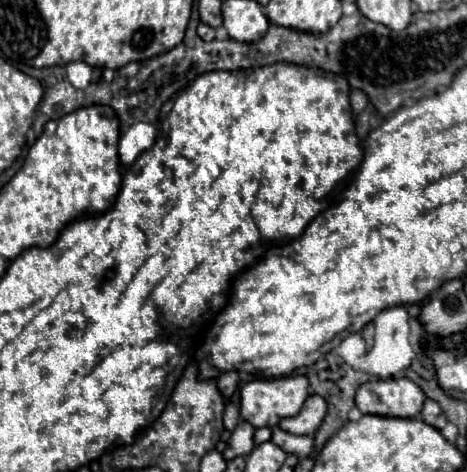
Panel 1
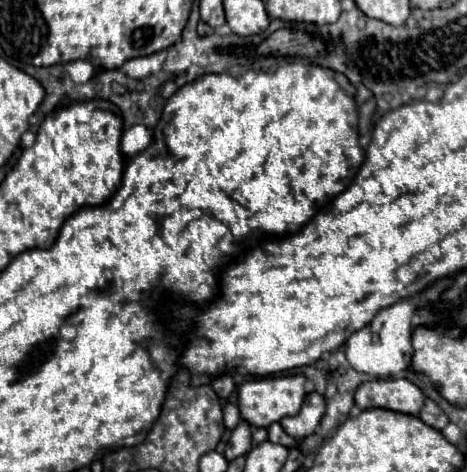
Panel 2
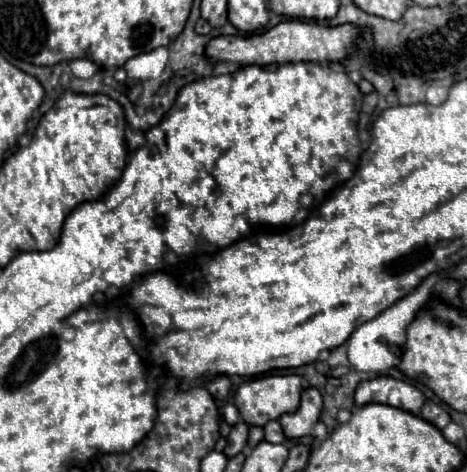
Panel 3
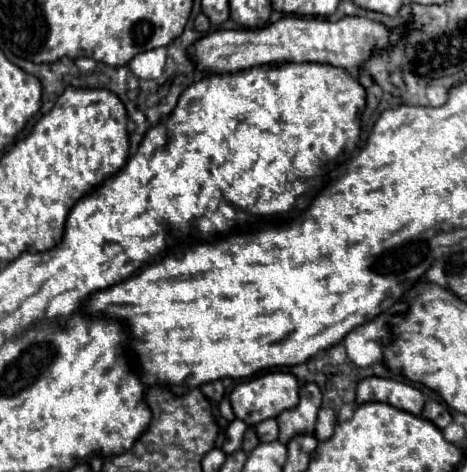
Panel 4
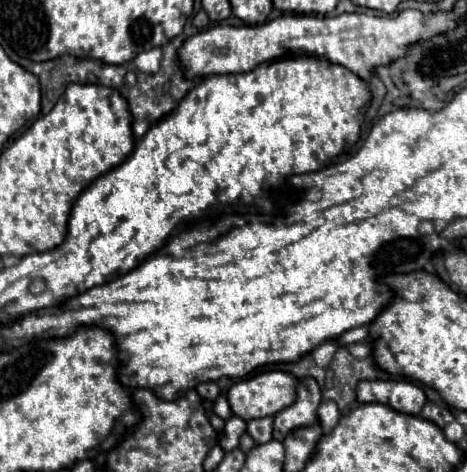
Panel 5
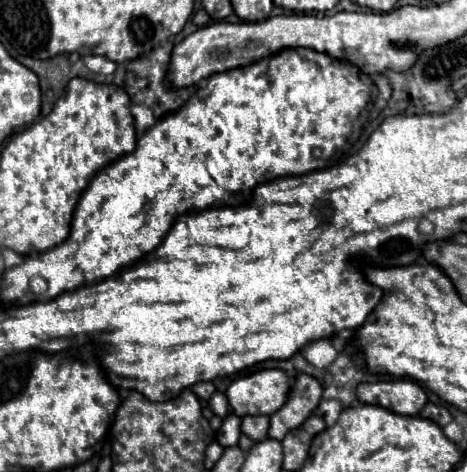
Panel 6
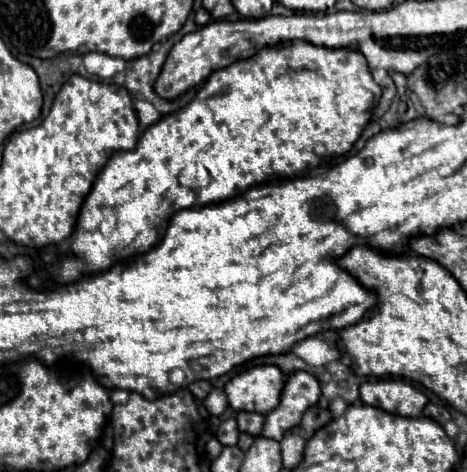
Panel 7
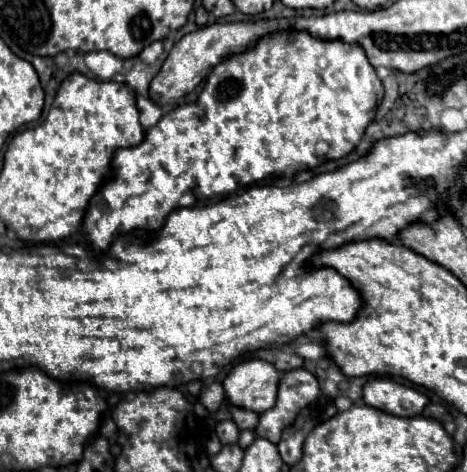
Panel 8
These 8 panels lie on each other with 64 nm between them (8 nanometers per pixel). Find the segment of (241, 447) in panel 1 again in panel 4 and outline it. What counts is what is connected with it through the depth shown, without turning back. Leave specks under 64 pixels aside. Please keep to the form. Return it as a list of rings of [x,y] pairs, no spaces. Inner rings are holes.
[[[238,418],[228,424],[228,428],[226,428],[226,438],[224,438],[224,444],[222,444],[222,450],[224,450],[226,454],[232,454],[232,452],[240,450],[242,436],[244,436],[246,428],[248,428],[248,426],[244,424],[244,420],[238,420]]]

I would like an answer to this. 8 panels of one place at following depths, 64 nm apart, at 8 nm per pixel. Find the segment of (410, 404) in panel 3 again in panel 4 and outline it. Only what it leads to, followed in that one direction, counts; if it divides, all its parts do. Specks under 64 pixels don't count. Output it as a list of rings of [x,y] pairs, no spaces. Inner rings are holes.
[[[364,378],[356,388],[356,402],[384,402],[418,416],[424,408],[424,394],[412,384],[390,378]]]

